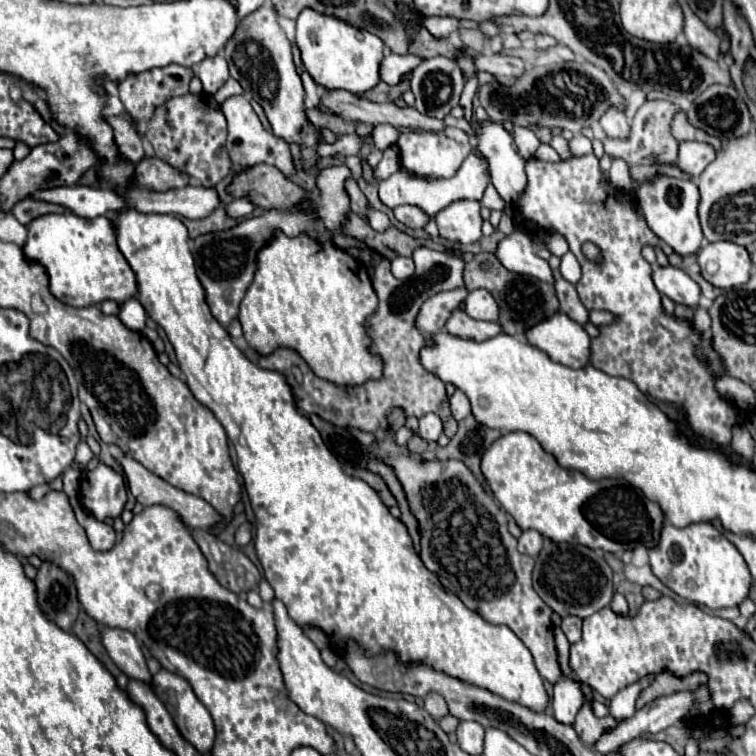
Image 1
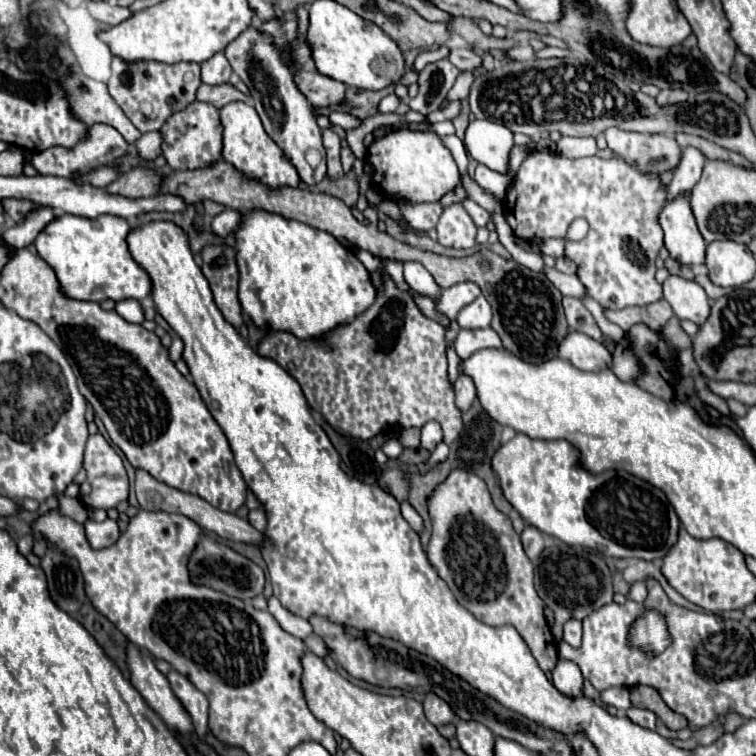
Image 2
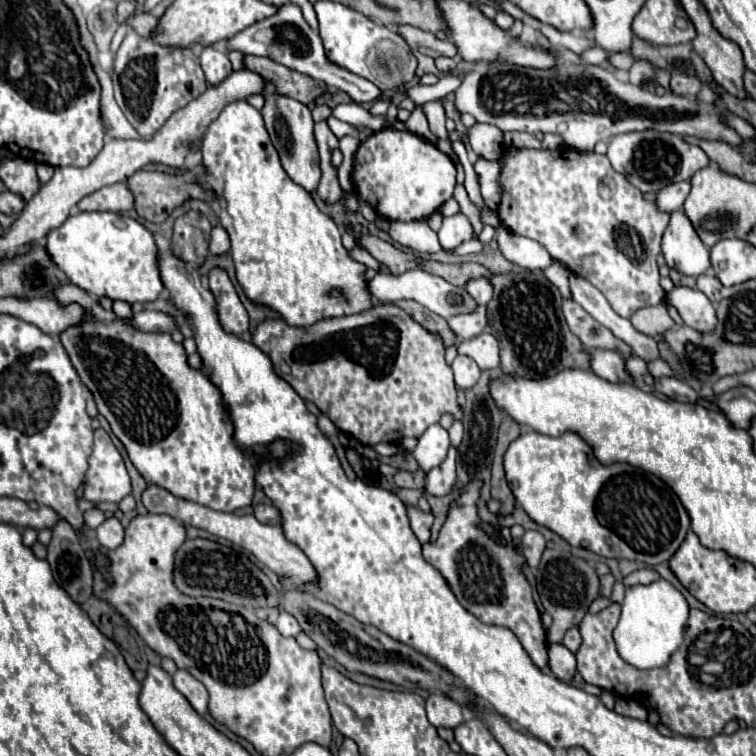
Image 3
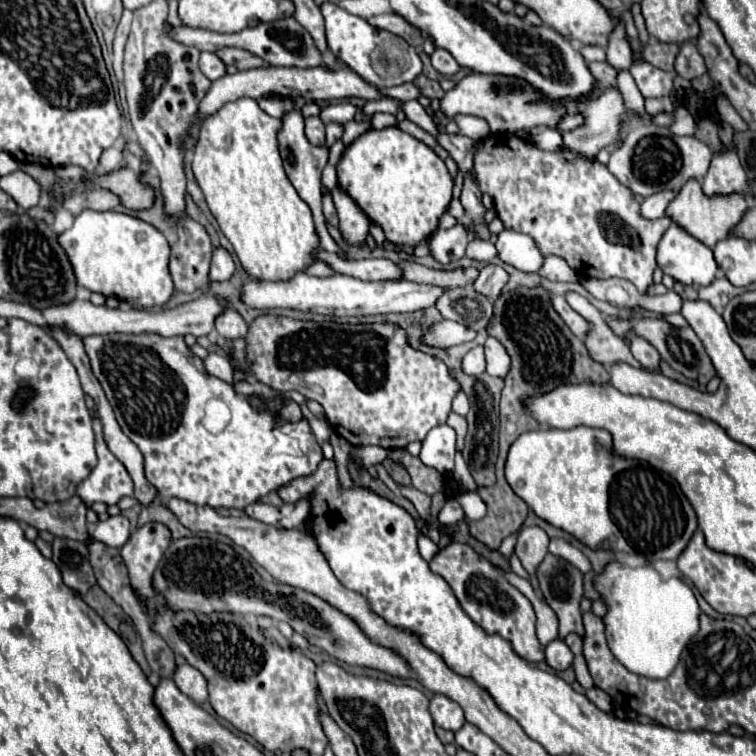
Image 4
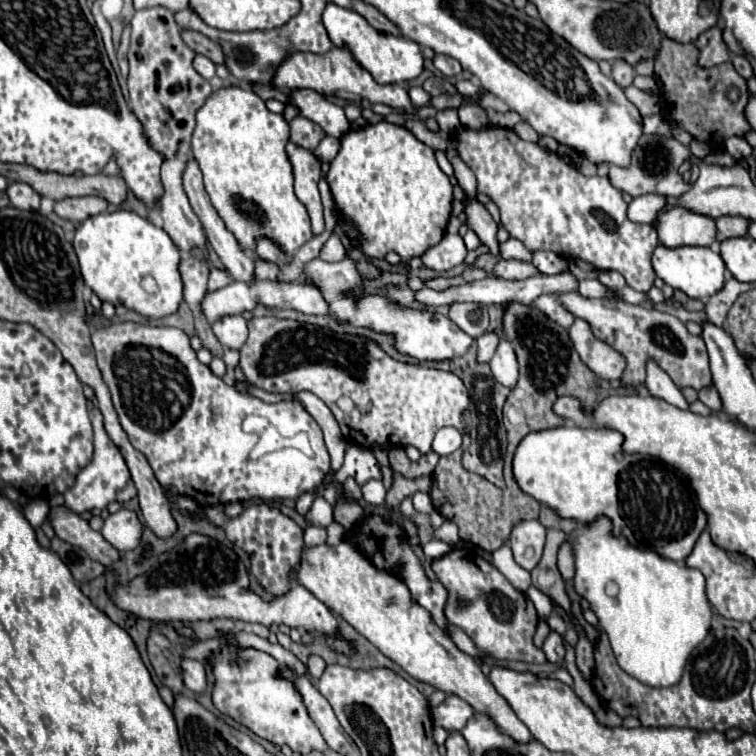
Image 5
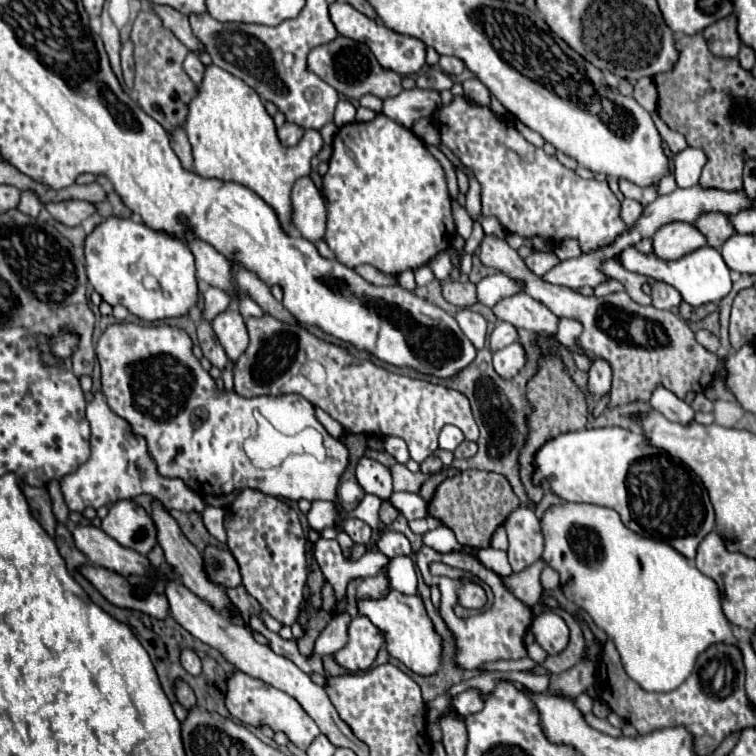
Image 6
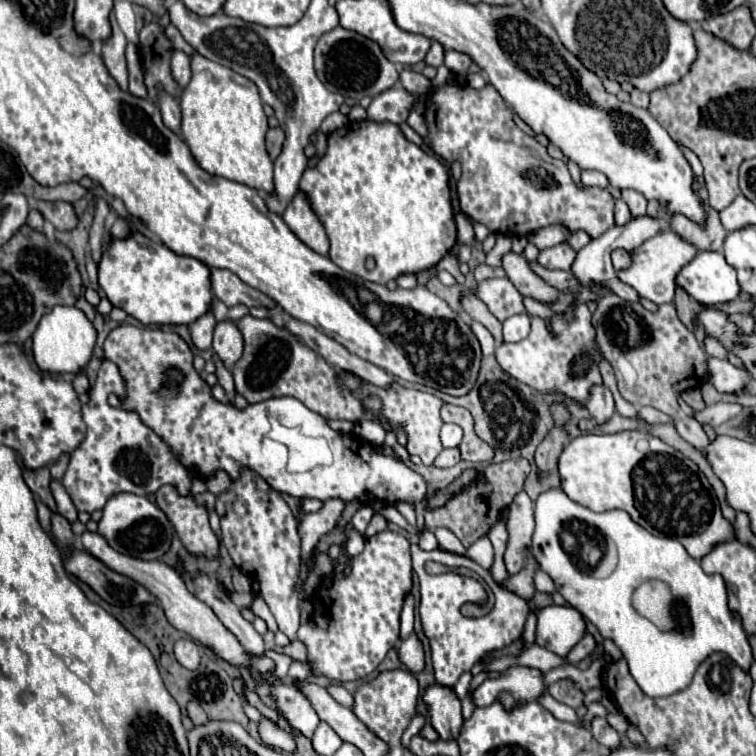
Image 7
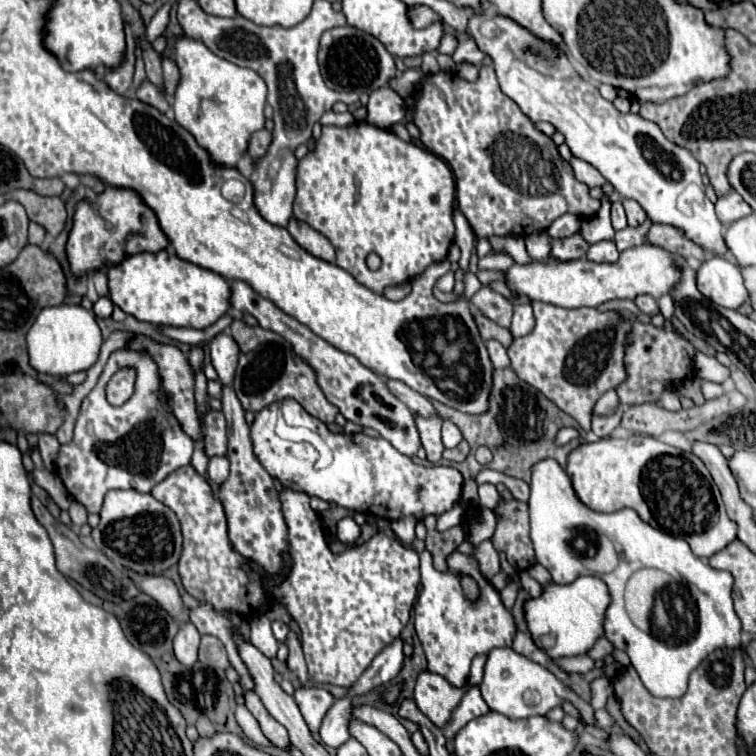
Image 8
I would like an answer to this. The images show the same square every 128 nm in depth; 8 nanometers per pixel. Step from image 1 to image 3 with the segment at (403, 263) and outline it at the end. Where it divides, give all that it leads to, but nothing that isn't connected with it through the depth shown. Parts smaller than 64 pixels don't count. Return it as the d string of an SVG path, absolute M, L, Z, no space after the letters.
M410 270L410 272L406 272L398 278L392 278L392 280L389 280L388 273L377 272L376 276L368 282L368 289L372 297L382 302L396 302L396 300L402 300L402 298L416 300L416 302L420 302L422 306L426 306L428 310L432 310L434 314L438 314L446 320L456 316L456 314L470 314L478 308L476 300L464 288L448 284L446 280L442 280L438 276L432 276L432 274L426 274L424 270Z

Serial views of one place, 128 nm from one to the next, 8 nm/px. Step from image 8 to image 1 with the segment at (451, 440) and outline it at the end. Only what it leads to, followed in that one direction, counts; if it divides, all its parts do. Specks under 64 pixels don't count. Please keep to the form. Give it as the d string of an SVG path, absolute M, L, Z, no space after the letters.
M426 414L420 418L420 428L418 428L418 436L422 436L424 440L438 440L442 434L442 420L436 414Z

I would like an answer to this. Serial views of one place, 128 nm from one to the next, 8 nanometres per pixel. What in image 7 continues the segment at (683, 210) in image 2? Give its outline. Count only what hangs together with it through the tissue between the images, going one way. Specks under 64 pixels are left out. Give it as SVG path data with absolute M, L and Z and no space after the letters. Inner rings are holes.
M622 248L614 250L612 252L612 264L614 264L616 270L622 270L622 266L630 266L630 254L626 250L622 250ZM698 252L678 274L678 286L704 306L732 302L740 294L736 270L720 252Z

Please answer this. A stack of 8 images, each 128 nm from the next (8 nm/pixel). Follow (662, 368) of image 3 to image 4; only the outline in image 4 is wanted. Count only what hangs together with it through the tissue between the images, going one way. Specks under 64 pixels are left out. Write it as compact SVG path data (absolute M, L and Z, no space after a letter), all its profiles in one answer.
M568 292L566 300L580 316L586 318L586 322L590 322L590 330L584 336L584 344L594 362L600 362L604 366L624 362L638 368L638 360L632 356L628 346L620 338L614 338L614 334L610 334L610 328L606 326L604 316L584 296L576 292Z

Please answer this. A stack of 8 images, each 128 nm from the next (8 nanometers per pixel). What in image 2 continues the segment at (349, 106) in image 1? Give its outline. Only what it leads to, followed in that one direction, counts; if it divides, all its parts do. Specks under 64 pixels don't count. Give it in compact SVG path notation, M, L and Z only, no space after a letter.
M290 68L294 74L294 82L298 90L306 96L306 100L314 106L332 106L336 102L344 100L344 90L346 86L338 80L332 80L324 74L320 74L314 68Z

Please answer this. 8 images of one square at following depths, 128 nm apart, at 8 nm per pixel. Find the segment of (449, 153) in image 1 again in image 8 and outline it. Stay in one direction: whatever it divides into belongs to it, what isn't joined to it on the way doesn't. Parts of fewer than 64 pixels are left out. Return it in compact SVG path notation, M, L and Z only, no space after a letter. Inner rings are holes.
M354 122L346 128L322 126L316 148L298 160L296 166L296 220L324 234L336 250L336 264L376 294L382 294L386 286L410 282L430 264L446 258L454 240L453 204L454 176L442 158L368 122ZM370 252L378 254L382 260L376 272L366 266Z

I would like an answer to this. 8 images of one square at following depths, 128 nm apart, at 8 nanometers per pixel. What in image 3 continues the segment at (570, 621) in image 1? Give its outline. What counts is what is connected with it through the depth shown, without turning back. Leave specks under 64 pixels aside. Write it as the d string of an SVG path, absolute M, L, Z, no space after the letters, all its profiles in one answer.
M570 628L570 630L566 632L566 636L564 636L564 642L562 642L562 644L564 644L568 650L576 652L576 650L578 650L578 646L580 646L580 642L582 642L582 636L580 636L578 628Z

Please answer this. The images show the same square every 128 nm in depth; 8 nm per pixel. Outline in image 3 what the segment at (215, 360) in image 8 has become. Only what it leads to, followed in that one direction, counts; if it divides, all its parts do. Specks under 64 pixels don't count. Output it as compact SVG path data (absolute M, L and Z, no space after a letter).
M214 268L210 272L210 292L216 300L216 314L222 324L222 328L230 334L240 336L248 330L248 312L242 306L228 274L220 268Z

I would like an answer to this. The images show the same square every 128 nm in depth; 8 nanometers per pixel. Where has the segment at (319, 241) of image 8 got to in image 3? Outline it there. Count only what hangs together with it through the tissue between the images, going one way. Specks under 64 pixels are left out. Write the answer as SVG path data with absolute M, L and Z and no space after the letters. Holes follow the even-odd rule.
M270 84L264 90L264 98L266 98L266 106L262 108L262 116L266 122L266 130L270 132L272 144L280 154L286 174L296 184L300 184L306 192L310 194L316 192L318 182L320 182L320 156L318 156L316 142L314 142L314 120L312 120L308 106L300 104L298 100L280 96ZM356 244L348 254L350 254L350 258L352 258L352 260L356 260L356 262L360 262L360 264L368 266L368 268L378 270L378 260L376 260L376 258L372 258L372 256L362 248L362 246L358 246L358 244Z

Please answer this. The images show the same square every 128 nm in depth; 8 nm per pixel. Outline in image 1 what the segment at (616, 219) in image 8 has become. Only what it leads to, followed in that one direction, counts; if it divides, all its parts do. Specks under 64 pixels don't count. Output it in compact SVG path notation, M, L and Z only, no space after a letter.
M682 142L678 154L678 168L692 178L698 178L704 168L716 158L716 150L704 142Z

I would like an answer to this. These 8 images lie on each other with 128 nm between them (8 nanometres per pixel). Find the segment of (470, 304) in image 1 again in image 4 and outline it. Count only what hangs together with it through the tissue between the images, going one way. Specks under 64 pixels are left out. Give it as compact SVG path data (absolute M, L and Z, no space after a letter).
M440 320L438 324L428 326L428 330L422 336L422 344L448 350L452 346L458 346L462 342L470 342L474 338L476 338L474 330L470 330L466 326L458 326L458 322Z

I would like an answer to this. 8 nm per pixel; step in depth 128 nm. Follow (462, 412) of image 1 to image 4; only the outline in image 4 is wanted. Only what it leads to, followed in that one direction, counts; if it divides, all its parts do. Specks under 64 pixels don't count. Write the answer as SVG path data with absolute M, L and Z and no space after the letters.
M476 346L472 348L466 356L464 356L464 362L462 362L462 368L466 374L470 376L478 376L486 370L486 358L484 358L484 346Z

